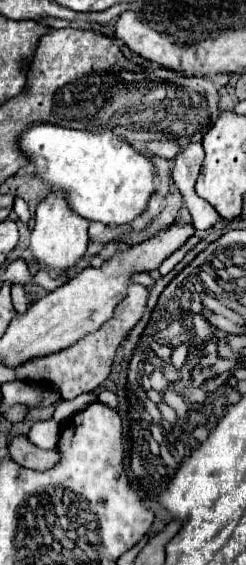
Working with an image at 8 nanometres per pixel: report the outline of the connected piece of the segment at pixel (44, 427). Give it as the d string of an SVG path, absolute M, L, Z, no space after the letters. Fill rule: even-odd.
M53 419L35 423L31 427L27 439L39 449L55 449L59 443L59 423Z

